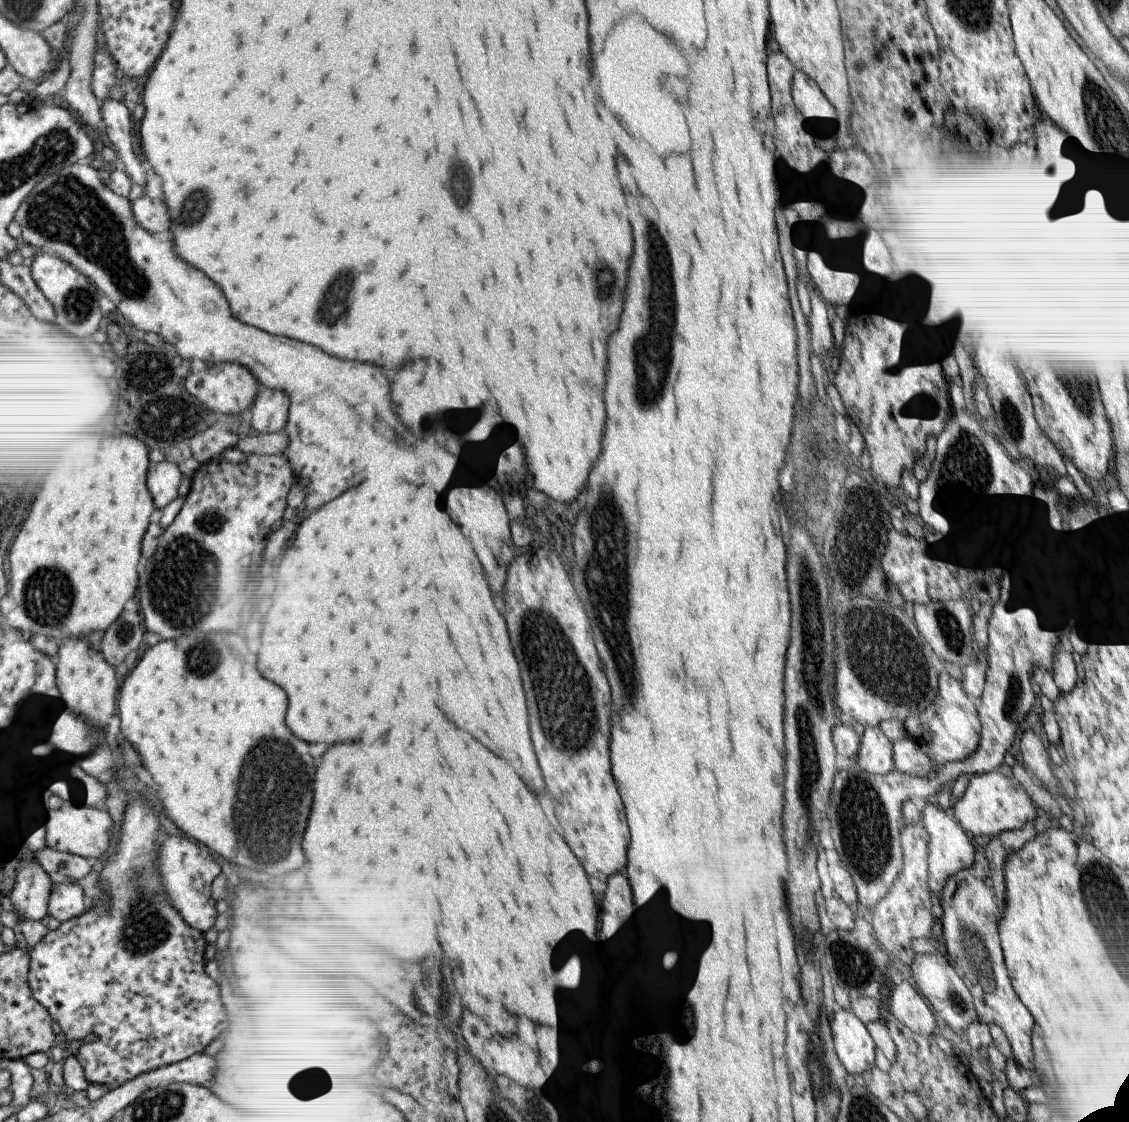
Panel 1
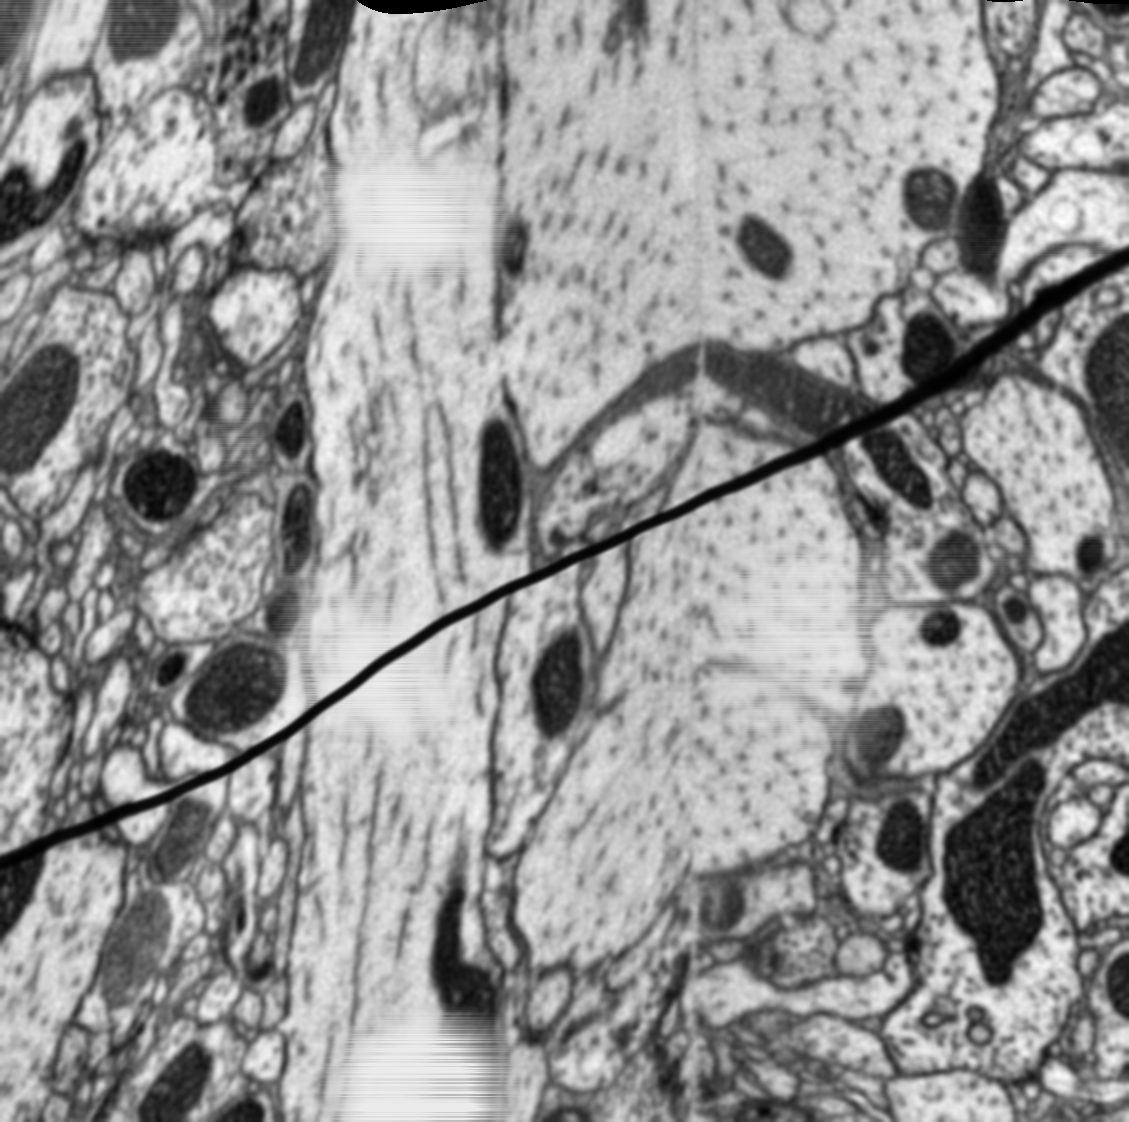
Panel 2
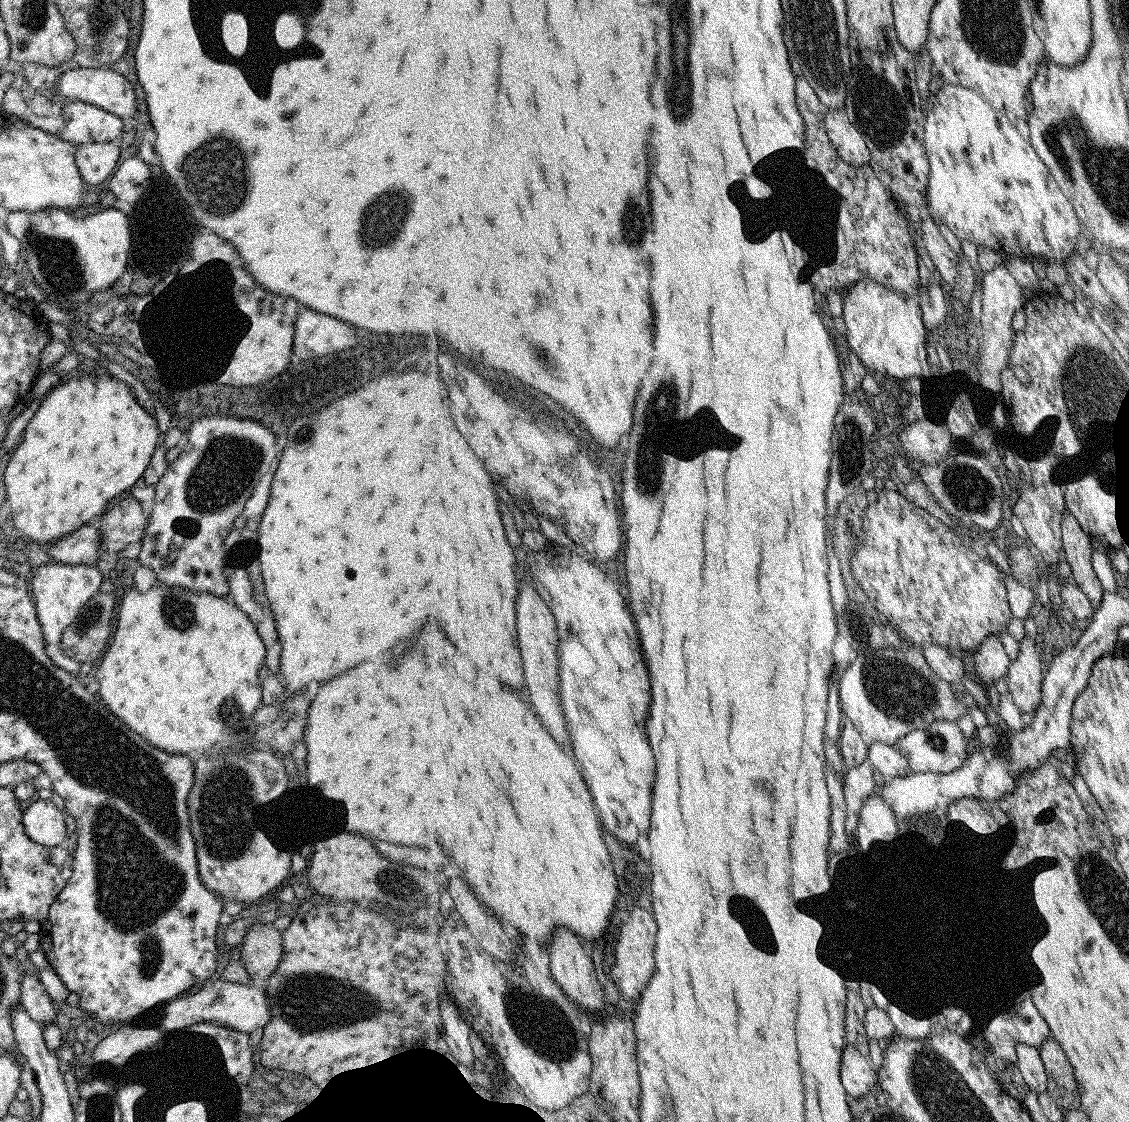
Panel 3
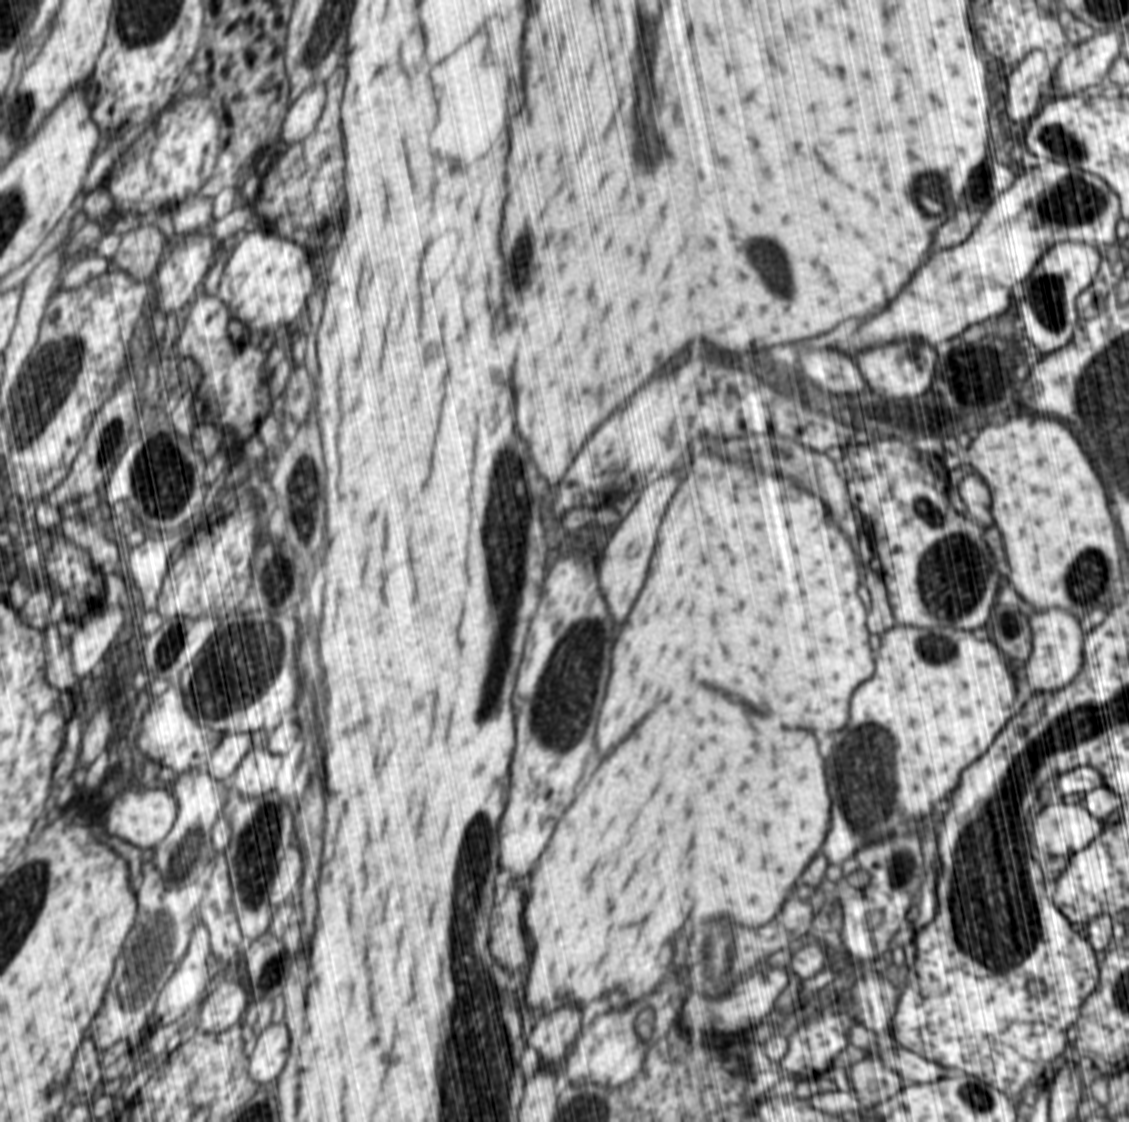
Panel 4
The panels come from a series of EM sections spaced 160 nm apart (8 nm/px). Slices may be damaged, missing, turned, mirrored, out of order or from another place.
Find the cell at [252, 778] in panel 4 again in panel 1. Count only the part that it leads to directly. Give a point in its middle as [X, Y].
[877, 755]

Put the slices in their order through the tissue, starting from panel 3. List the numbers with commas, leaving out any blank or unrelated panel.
3, 2, 4, 1

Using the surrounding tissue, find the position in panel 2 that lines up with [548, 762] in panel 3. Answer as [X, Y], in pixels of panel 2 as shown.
[576, 754]

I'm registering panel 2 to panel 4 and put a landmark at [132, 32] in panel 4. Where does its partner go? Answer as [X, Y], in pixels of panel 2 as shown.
[133, 34]

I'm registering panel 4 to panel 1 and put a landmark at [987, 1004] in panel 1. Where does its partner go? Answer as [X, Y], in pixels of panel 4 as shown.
[141, 1004]

